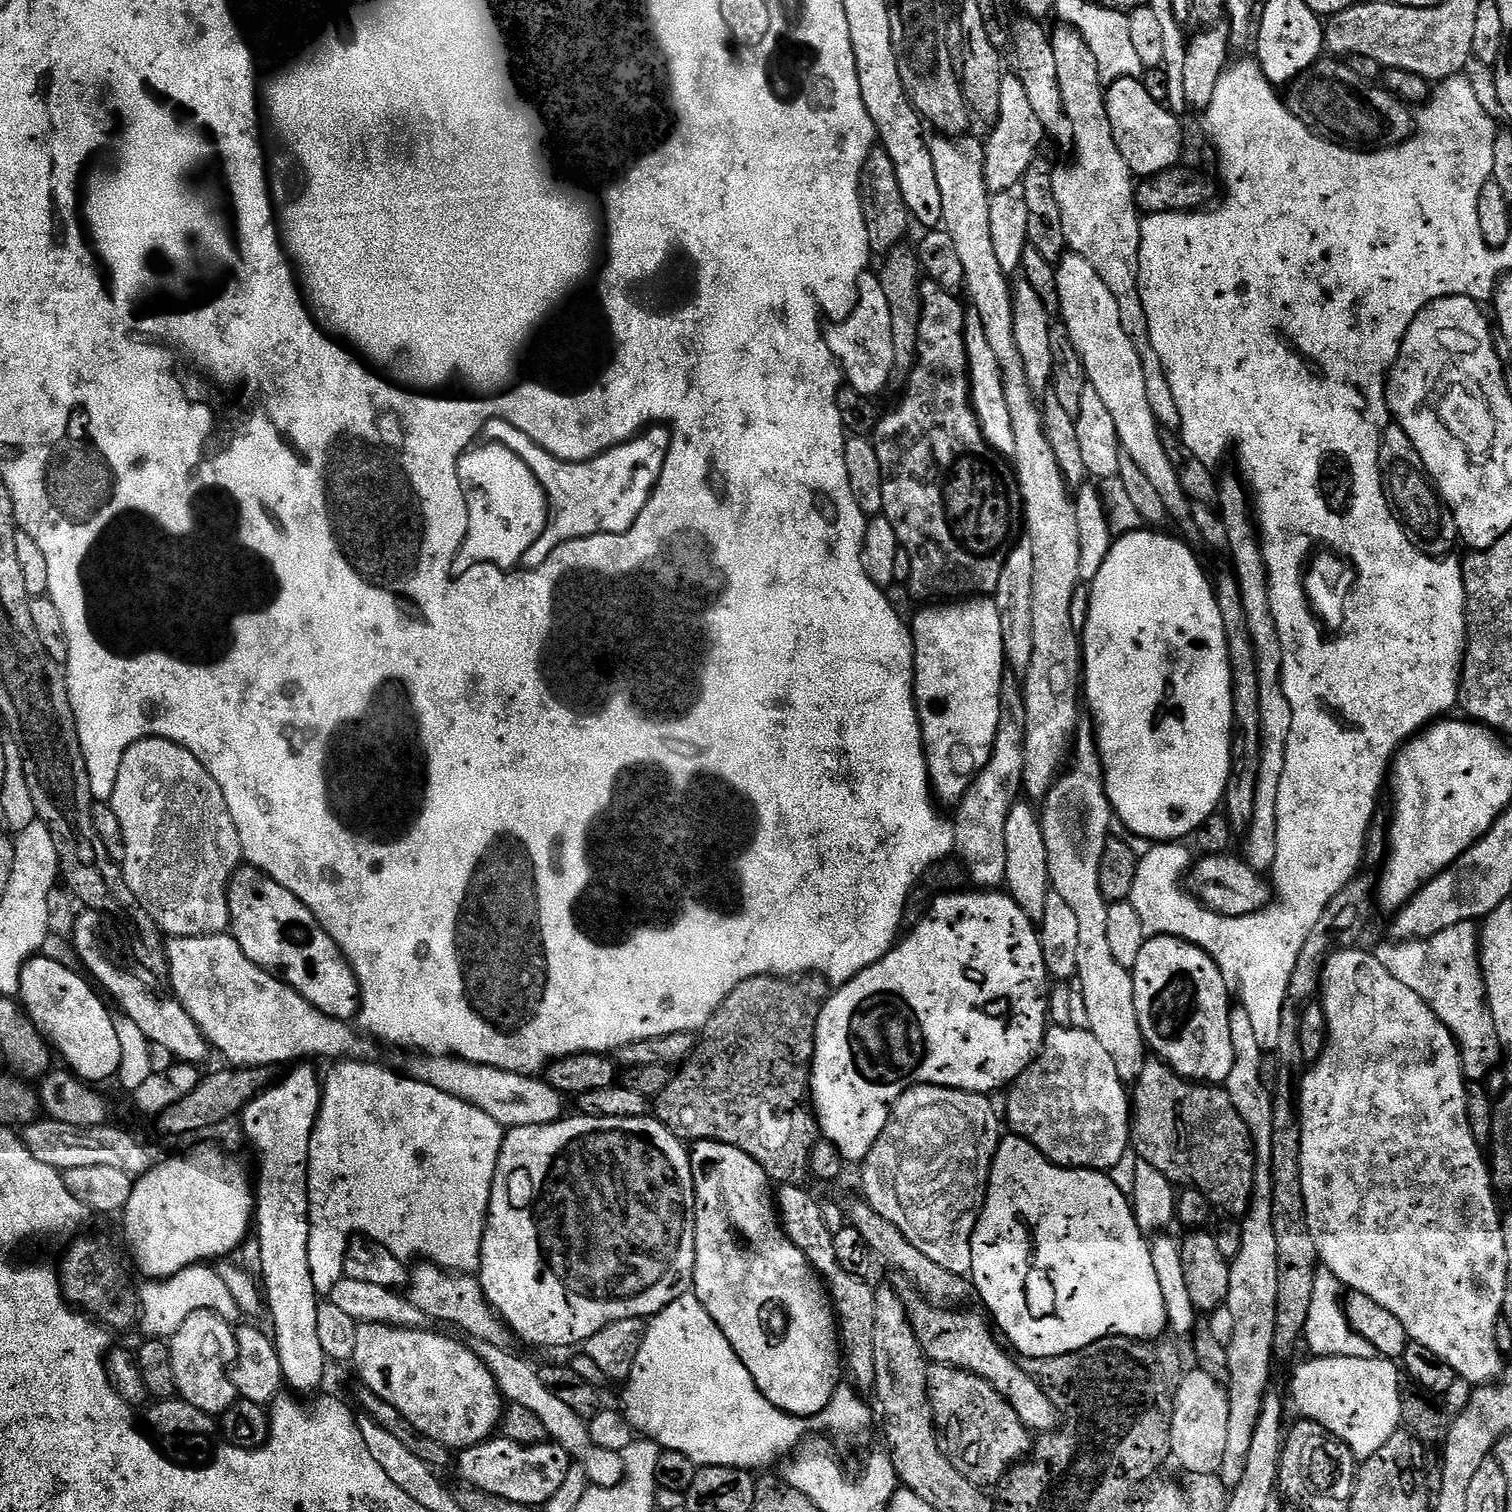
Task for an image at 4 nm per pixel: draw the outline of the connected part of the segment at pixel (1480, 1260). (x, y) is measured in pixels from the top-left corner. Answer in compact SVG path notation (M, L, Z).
M1353 946L1343 950L1337 950L1324 961L1322 1003L1324 1005L1324 1013L1326 1014L1326 1022L1328 1023L1328 1045L1324 1048L1324 1053L1320 1055L1320 1059L1309 1067L1312 1069L1305 1076L1303 1073L1302 1079L1298 1084L1298 1107L1300 1109L1300 1129L1302 1130L1302 1150L1300 1151L1302 1198L1306 1202L1308 1225L1312 1231L1314 1246L1320 1255L1320 1264L1323 1267L1329 1268L1340 1279L1340 1283L1345 1289L1366 1294L1366 1298L1374 1298L1374 1302L1378 1302L1378 1306L1386 1306L1386 1310L1390 1310L1390 1314L1394 1314L1394 1318L1398 1318L1398 1322L1402 1322L1402 1326L1408 1332L1409 1341L1427 1346L1429 1350L1434 1350L1434 1354L1438 1354L1438 1358L1442 1358L1442 1362L1450 1362L1450 1366L1456 1371L1456 1375L1461 1381L1469 1380L1472 1386L1490 1384L1499 1381L1506 1368L1506 1365L1504 1365L1505 1357L1498 1350L1496 1324L1501 1320L1504 1310L1506 1286L1510 1282L1510 1276L1508 1276L1510 1262L1506 1258L1502 1208L1496 1205L1497 1193L1494 1191L1494 1185L1492 1183L1490 1164L1486 1159L1485 1153L1484 1156L1480 1153L1483 1152L1482 1145L1474 1138L1474 1130L1470 1130L1470 1126L1468 1125L1466 1098L1468 1097L1469 1081L1464 1074L1464 1061L1460 1058L1460 1045L1452 1037L1451 1030L1438 1018L1438 1014L1434 1014L1434 1010L1430 1010L1430 1006L1426 1002L1422 1002L1422 998L1418 998L1418 994L1414 994L1414 990L1410 990L1410 986L1406 986L1403 982L1398 982L1398 978L1394 978L1394 974L1390 974L1388 967L1373 955L1373 953L1371 956L1370 953L1359 952L1358 949L1359 947Z

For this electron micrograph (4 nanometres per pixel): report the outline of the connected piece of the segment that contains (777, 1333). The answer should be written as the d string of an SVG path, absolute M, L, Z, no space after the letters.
M697 1140L691 1145L690 1155L692 1157L692 1177L696 1183L696 1269L692 1279L694 1294L702 1302L702 1306L708 1311L710 1318L714 1318L714 1322L720 1327L722 1334L726 1334L726 1338L732 1344L734 1354L738 1354L742 1366L746 1366L746 1370L750 1370L750 1378L754 1378L758 1390L775 1408L781 1408L789 1416L819 1417L820 1413L824 1411L824 1407L834 1398L836 1389L842 1384L842 1380L840 1380L840 1372L842 1376L842 1345L838 1335L838 1317L833 1309L827 1287L823 1279L817 1276L810 1266L806 1254L802 1254L802 1250L798 1250L798 1246L794 1246L794 1242L788 1240L780 1223L777 1205L774 1203L774 1192L768 1189L770 1187L768 1175L764 1173L762 1166L758 1166L758 1162L754 1162L754 1158L750 1158L750 1154L746 1154L734 1146L726 1146L722 1142Z

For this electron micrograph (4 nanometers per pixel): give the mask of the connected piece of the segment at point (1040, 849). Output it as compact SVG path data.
M1017 802L1013 804L1010 810L1010 818L1006 820L1006 891L1009 896L1014 898L1014 902L1018 902L1018 906L1022 906L1022 910L1034 922L1040 922L1046 911L1046 900L1050 891L1052 879L1050 878L1050 870L1048 869L1048 851L1046 850L1046 838L1044 831L1040 825L1040 817L1037 809L1032 809L1031 803Z

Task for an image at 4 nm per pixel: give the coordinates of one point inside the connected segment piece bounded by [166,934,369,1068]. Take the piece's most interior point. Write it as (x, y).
(252, 1017)

